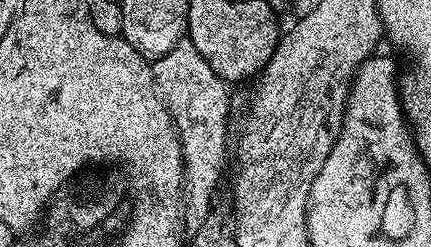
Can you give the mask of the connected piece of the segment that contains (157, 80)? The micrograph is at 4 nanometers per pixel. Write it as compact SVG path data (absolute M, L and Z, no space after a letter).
M182 39L167 55L156 58L152 62L153 82L157 88L157 94L163 99L163 103L169 108L169 114L177 128L177 138L181 141L181 154L185 171L183 174L183 225L189 231L196 231L207 219L211 211L209 205L213 196L217 193L217 184L221 181L221 168L225 165L225 140L229 137L229 89L230 86L215 71L211 71L211 63L195 51L195 47L189 40Z

